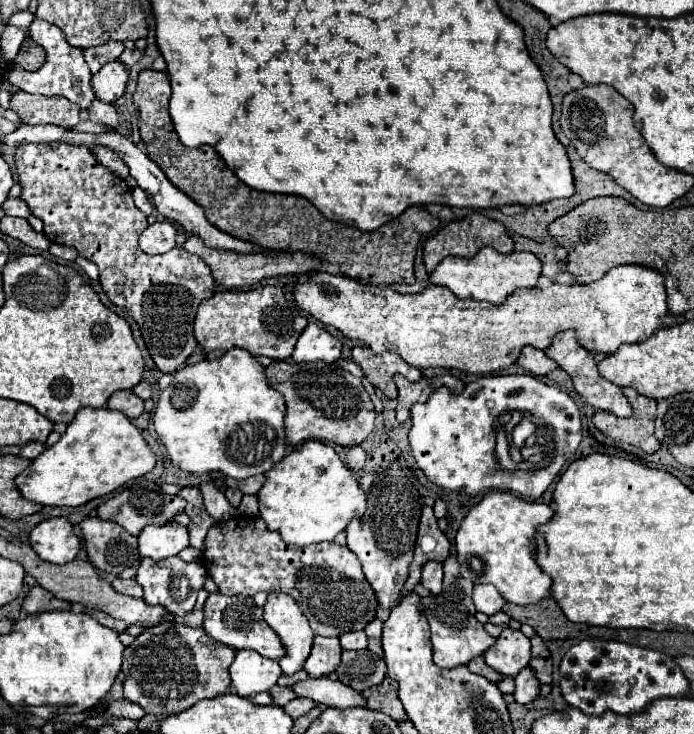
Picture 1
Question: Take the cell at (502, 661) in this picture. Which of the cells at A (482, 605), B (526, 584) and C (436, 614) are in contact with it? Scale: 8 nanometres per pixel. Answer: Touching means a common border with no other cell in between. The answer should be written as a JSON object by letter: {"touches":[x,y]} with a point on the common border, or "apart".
{"A":"apart","B":"apart","C":{"touches":[488,648]}}

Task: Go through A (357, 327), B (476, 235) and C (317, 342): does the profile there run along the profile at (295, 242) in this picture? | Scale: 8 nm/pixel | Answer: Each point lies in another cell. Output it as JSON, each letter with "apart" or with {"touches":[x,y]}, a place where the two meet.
{"A":{"touches":[362,282]},"B":{"touches":[433,232]},"C":"apart"}

